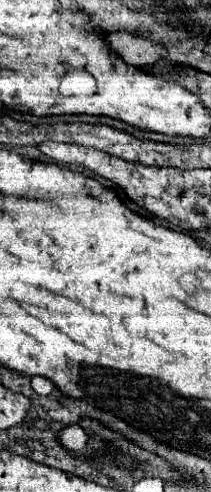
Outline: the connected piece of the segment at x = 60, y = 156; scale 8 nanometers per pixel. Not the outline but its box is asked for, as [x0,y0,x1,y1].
[40,141,78,165]

